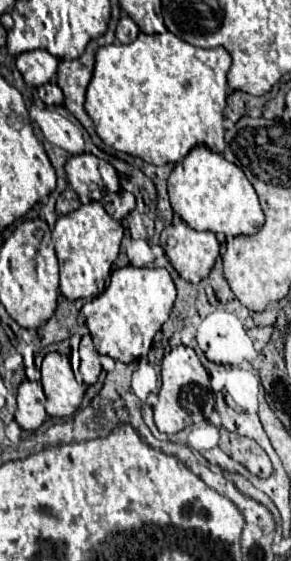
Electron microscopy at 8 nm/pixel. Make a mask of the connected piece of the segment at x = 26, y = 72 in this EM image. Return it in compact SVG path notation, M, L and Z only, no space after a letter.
M31 50L17 56L17 70L23 74L29 86L41 86L57 72L59 60L47 50Z

